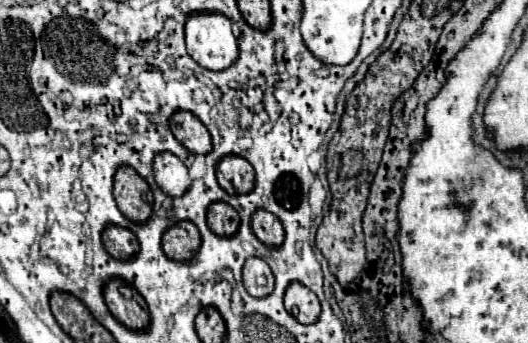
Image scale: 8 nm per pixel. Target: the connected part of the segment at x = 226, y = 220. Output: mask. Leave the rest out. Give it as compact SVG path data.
M213 202L207 210L207 226L219 236L233 236L239 228L239 214L225 202Z

